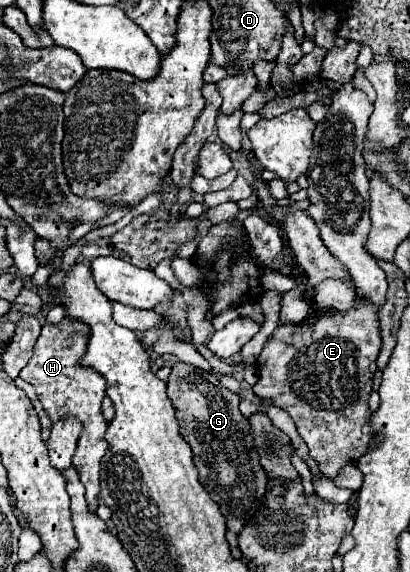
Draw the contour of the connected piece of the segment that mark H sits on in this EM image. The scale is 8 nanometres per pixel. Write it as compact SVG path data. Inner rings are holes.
M64 318L60 324L44 324L42 326L42 334L34 346L34 354L30 358L30 362L20 370L20 378L30 382L36 388L38 400L44 406L50 422L58 422L62 418L68 416L76 416L82 422L82 436L78 440L78 448L74 454L74 466L80 474L82 484L86 486L86 500L88 500L88 508L92 512L96 512L98 502L96 502L96 494L100 492L100 460L108 448L106 440L104 440L104 432L108 428L108 422L102 416L100 404L106 396L106 378L98 376L92 368L84 368L80 364L80 356L86 354L86 340L90 338L90 328L86 328L86 324L76 322L76 320L68 320ZM70 332L86 332L84 340L82 336L74 342L68 344L66 342L66 334Z

